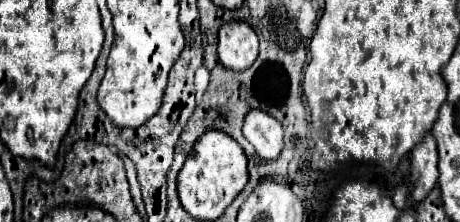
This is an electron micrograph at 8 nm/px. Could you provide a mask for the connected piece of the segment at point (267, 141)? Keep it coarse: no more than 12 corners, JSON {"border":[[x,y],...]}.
{"border":[[250,108],[242,130],[262,162],[274,162],[284,128],[266,110]]}

